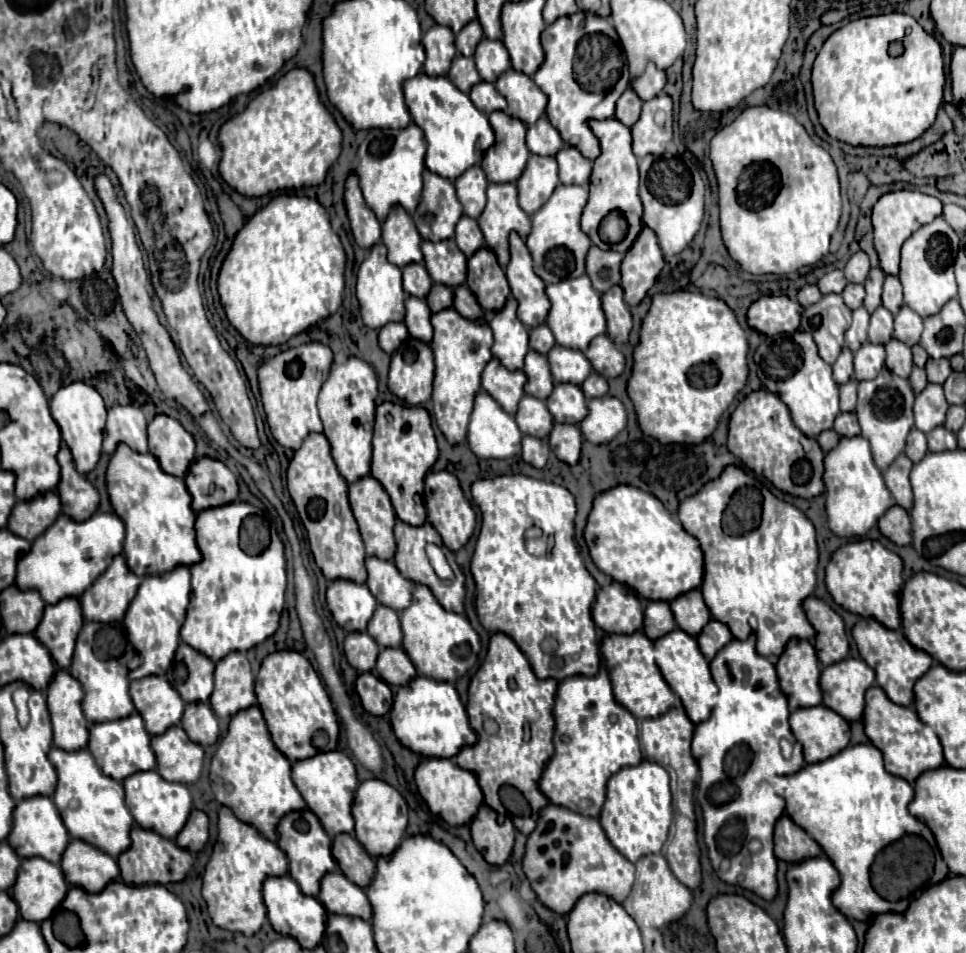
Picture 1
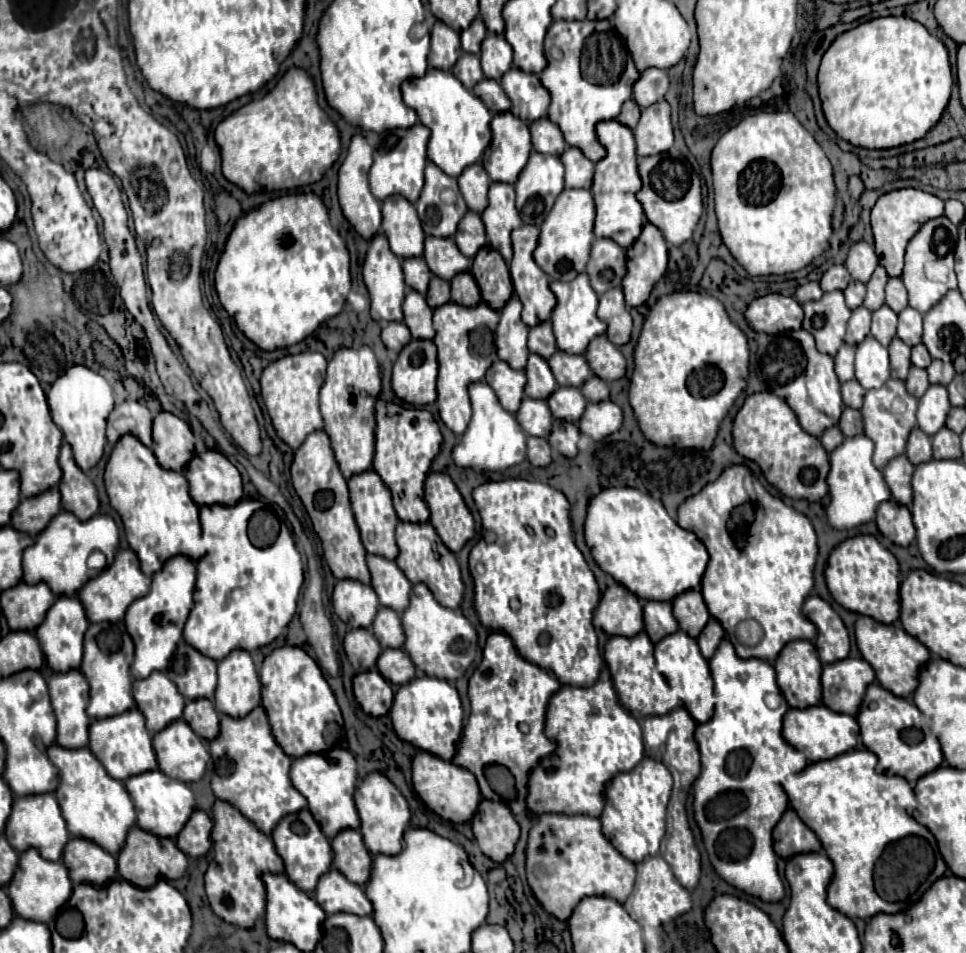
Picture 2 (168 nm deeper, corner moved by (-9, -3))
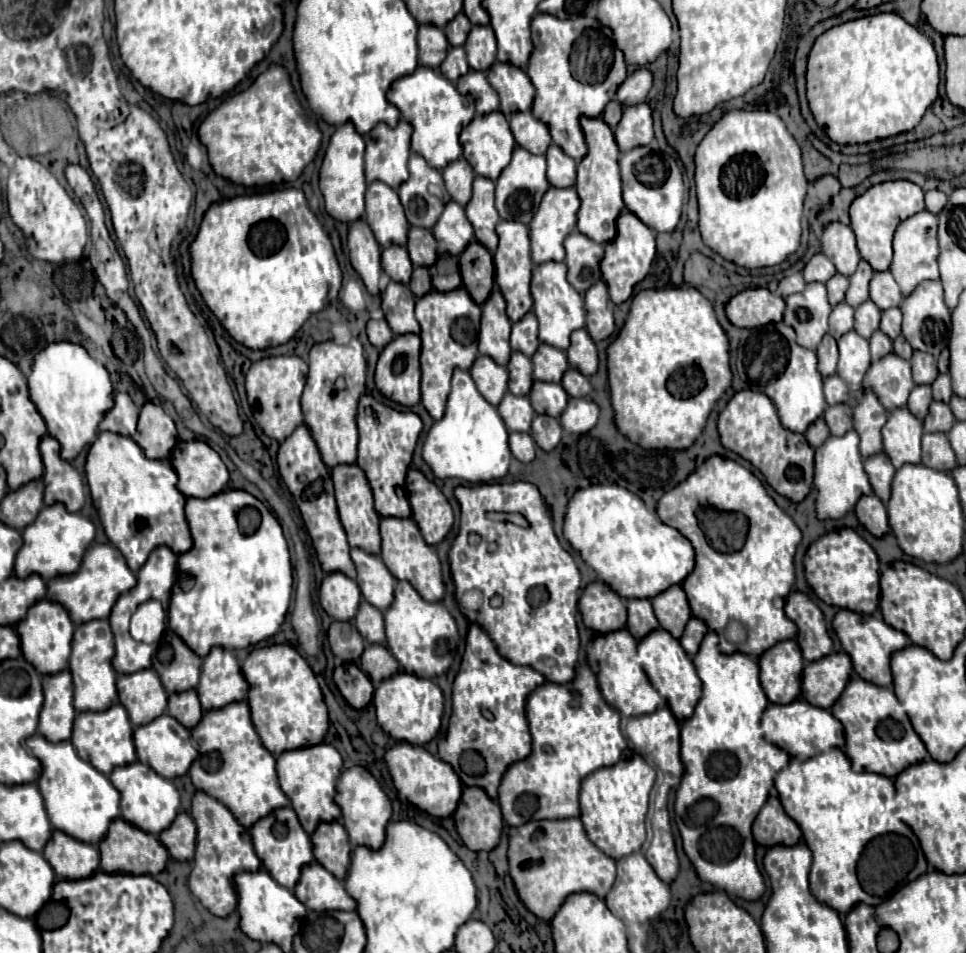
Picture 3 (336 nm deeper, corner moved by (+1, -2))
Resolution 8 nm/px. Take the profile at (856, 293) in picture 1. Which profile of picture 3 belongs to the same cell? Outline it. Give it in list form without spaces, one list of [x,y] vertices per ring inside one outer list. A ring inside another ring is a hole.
[[[833,275],[829,281],[827,281],[827,291],[829,291],[829,303],[831,305],[839,305],[845,301],[845,293],[847,293],[847,287],[849,287],[849,277],[845,275]]]

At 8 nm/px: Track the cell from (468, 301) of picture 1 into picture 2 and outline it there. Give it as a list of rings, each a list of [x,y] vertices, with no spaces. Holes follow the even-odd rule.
[[[467,272],[455,274],[451,280],[451,300],[461,306],[477,306],[481,302],[481,294],[477,292],[477,282]]]

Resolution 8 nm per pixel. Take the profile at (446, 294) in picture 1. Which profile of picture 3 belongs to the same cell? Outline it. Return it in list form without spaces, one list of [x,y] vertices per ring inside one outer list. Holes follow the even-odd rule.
[[[415,267],[409,287],[411,287],[411,291],[413,291],[415,297],[427,295],[427,293],[433,289],[433,287],[431,287],[431,275],[429,275],[429,269],[427,269],[427,267]]]

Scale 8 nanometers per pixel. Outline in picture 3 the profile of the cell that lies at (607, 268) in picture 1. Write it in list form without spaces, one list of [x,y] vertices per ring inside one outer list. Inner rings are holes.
[[[573,231],[565,239],[565,251],[567,251],[567,281],[579,291],[585,293],[591,285],[603,279],[603,273],[599,271],[599,263],[603,259],[603,245],[595,243],[593,239],[585,237],[579,231]]]

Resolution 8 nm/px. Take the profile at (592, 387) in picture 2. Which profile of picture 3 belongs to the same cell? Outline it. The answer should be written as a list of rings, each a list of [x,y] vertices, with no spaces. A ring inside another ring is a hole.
[[[569,369],[569,371],[563,375],[561,385],[565,387],[565,391],[567,391],[571,397],[587,397],[587,395],[593,391],[589,379],[587,379],[585,375],[579,375],[579,371],[575,371],[575,369]]]

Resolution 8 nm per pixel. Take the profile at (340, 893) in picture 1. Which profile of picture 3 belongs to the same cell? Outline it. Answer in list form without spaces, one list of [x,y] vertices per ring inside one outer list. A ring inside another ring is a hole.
[[[317,861],[301,871],[295,895],[311,911],[355,911],[355,899],[345,891],[345,885]]]

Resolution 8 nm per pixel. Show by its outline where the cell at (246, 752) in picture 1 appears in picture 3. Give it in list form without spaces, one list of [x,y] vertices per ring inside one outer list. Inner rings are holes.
[[[245,701],[229,703],[223,709],[207,711],[201,723],[191,729],[193,743],[199,751],[201,769],[191,769],[191,781],[199,791],[221,801],[233,815],[251,829],[261,817],[269,815],[279,807],[287,807],[289,799],[283,795],[277,783],[275,757],[263,747],[253,723],[251,709]]]

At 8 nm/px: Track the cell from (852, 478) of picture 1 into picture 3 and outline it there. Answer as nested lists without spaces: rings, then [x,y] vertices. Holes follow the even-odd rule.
[[[847,431],[841,437],[831,435],[823,447],[815,449],[815,489],[817,489],[817,517],[825,519],[841,519],[847,515],[859,497],[871,495],[871,483],[863,469],[863,457],[859,453],[859,435],[855,431]]]

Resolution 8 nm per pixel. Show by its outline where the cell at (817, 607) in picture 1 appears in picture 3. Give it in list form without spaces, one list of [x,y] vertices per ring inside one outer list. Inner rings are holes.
[[[791,591],[791,595],[785,601],[785,613],[799,629],[797,641],[807,661],[815,661],[831,653],[833,639],[827,631],[825,617],[805,593]]]

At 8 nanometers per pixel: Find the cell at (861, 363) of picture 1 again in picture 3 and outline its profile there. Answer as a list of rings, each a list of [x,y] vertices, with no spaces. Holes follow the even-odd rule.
[[[849,331],[839,341],[839,365],[837,375],[847,383],[851,391],[863,389],[863,379],[867,373],[867,367],[871,367],[871,353],[869,353],[869,341],[857,335],[855,331]]]

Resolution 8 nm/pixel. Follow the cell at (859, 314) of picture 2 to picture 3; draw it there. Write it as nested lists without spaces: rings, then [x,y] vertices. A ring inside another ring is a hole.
[[[839,303],[839,305],[833,309],[831,317],[829,317],[829,333],[831,333],[835,339],[839,339],[841,335],[849,333],[849,331],[853,329],[853,323],[855,323],[853,315],[855,315],[855,309],[853,309],[851,305]]]

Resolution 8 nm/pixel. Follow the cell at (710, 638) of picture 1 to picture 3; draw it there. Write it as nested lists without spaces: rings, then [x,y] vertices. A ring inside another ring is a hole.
[[[691,617],[689,623],[687,623],[687,629],[683,633],[683,637],[679,639],[689,657],[693,657],[699,651],[699,645],[701,645],[701,641],[703,641],[705,635],[707,635],[707,625],[701,619]]]

